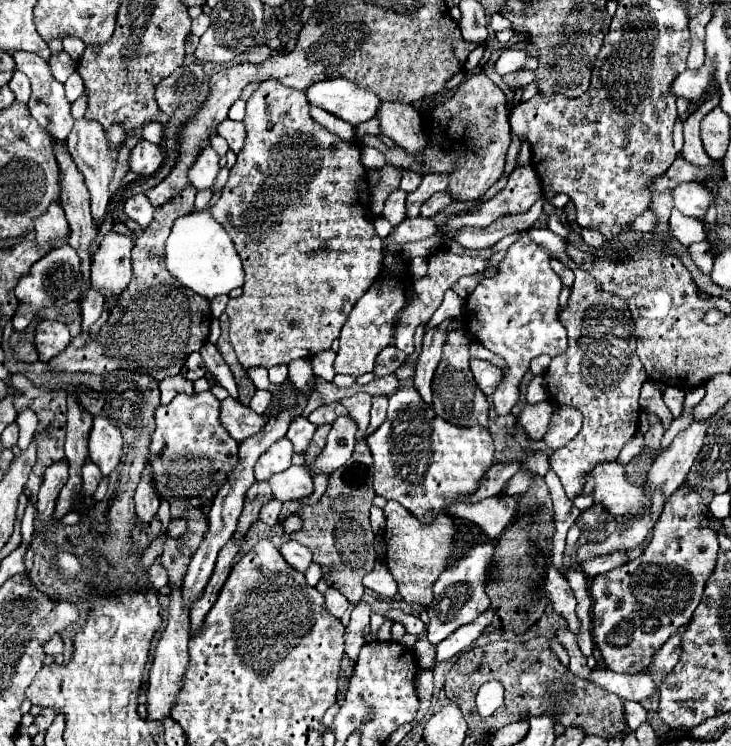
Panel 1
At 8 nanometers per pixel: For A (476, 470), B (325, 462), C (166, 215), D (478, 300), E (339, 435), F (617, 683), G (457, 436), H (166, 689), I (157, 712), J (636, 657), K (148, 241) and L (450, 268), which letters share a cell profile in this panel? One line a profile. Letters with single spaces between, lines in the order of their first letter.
A G
B E
C K
D
F
H I
J
L

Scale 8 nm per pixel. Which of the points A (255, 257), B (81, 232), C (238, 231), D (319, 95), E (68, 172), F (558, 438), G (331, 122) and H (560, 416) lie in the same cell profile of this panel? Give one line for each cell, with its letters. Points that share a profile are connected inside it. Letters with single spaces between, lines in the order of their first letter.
A C
B E
D
F H
G

